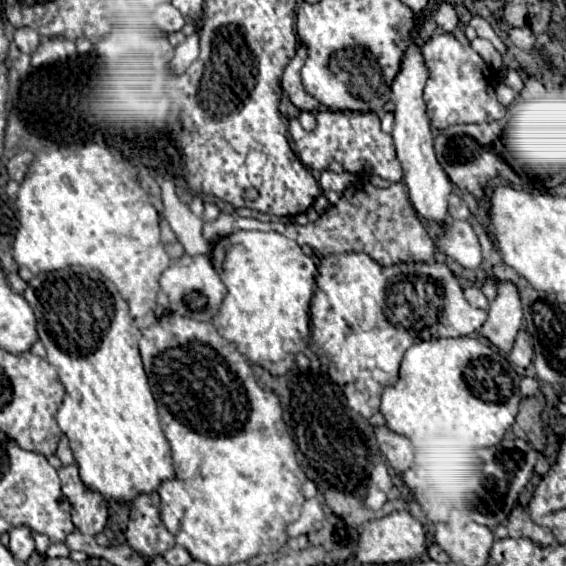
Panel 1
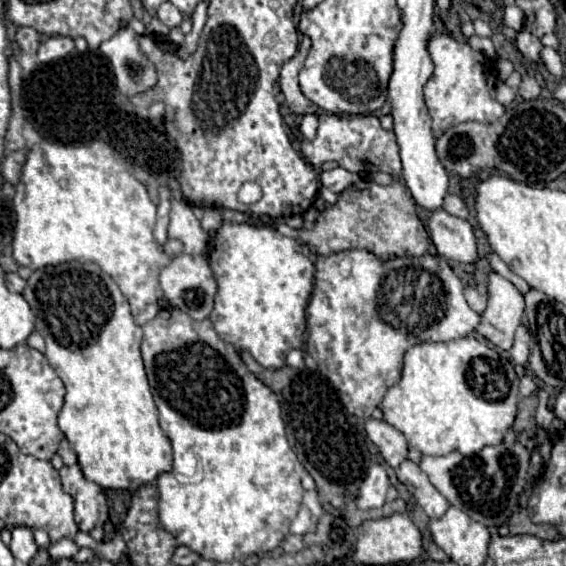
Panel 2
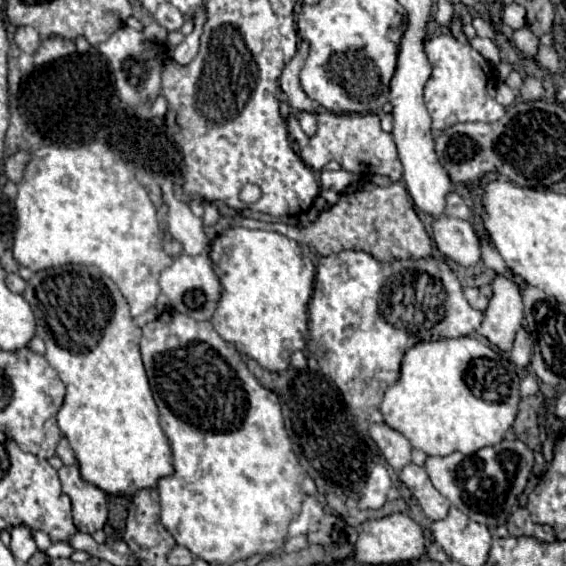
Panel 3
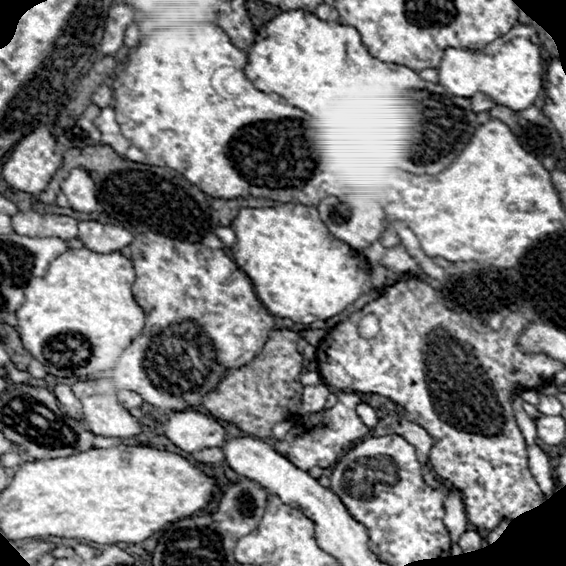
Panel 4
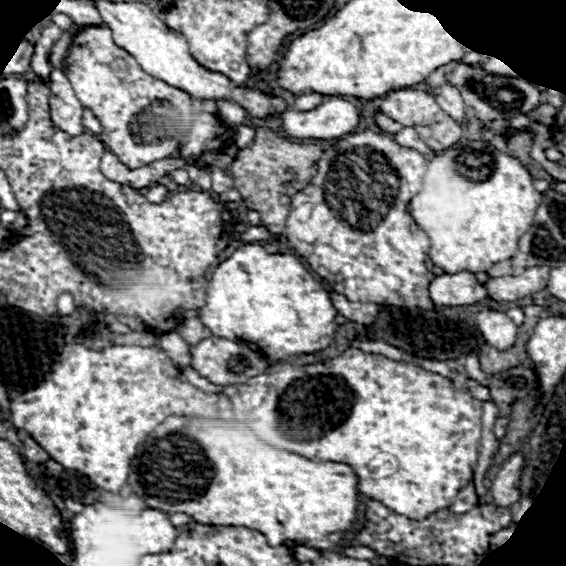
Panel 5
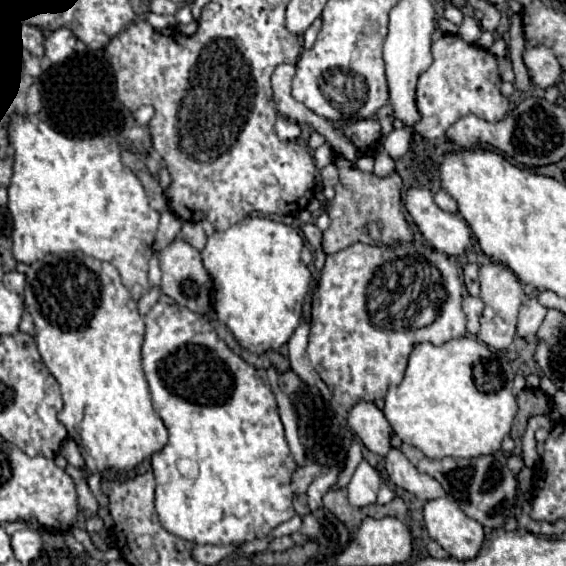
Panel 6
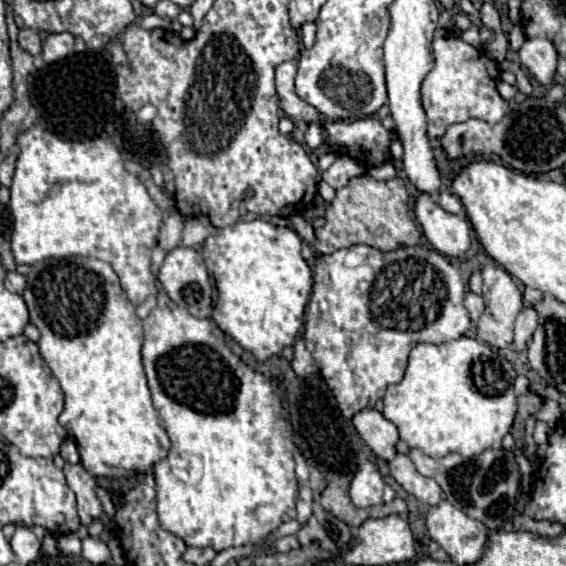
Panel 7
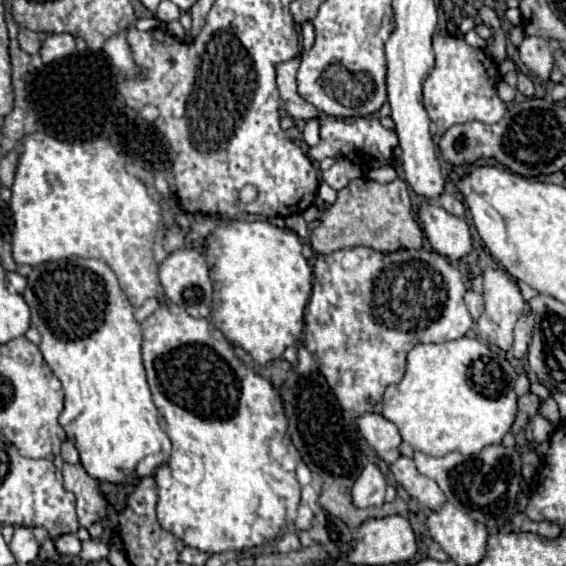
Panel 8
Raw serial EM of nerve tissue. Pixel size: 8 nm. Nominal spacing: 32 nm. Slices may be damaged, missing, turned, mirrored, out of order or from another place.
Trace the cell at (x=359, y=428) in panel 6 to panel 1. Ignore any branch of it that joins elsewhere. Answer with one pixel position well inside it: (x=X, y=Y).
(x=400, y=452)

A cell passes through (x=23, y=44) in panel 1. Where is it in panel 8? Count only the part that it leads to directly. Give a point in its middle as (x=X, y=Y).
(x=28, y=39)

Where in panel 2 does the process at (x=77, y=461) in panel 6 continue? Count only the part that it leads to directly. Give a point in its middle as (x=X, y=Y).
(x=68, y=455)

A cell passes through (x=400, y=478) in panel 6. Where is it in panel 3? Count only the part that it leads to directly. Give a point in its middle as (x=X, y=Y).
(x=436, y=507)

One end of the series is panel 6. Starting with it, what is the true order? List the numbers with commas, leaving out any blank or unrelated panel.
6, 5, 7, 8, 4, 2, 3, 1

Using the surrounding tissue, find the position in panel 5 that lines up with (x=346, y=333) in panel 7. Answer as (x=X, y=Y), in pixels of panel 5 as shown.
(x=360, y=259)

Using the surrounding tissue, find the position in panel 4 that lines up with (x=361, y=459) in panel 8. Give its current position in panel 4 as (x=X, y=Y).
(x=107, y=206)

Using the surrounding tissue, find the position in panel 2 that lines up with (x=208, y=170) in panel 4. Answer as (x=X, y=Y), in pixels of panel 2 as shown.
(x=262, y=417)

